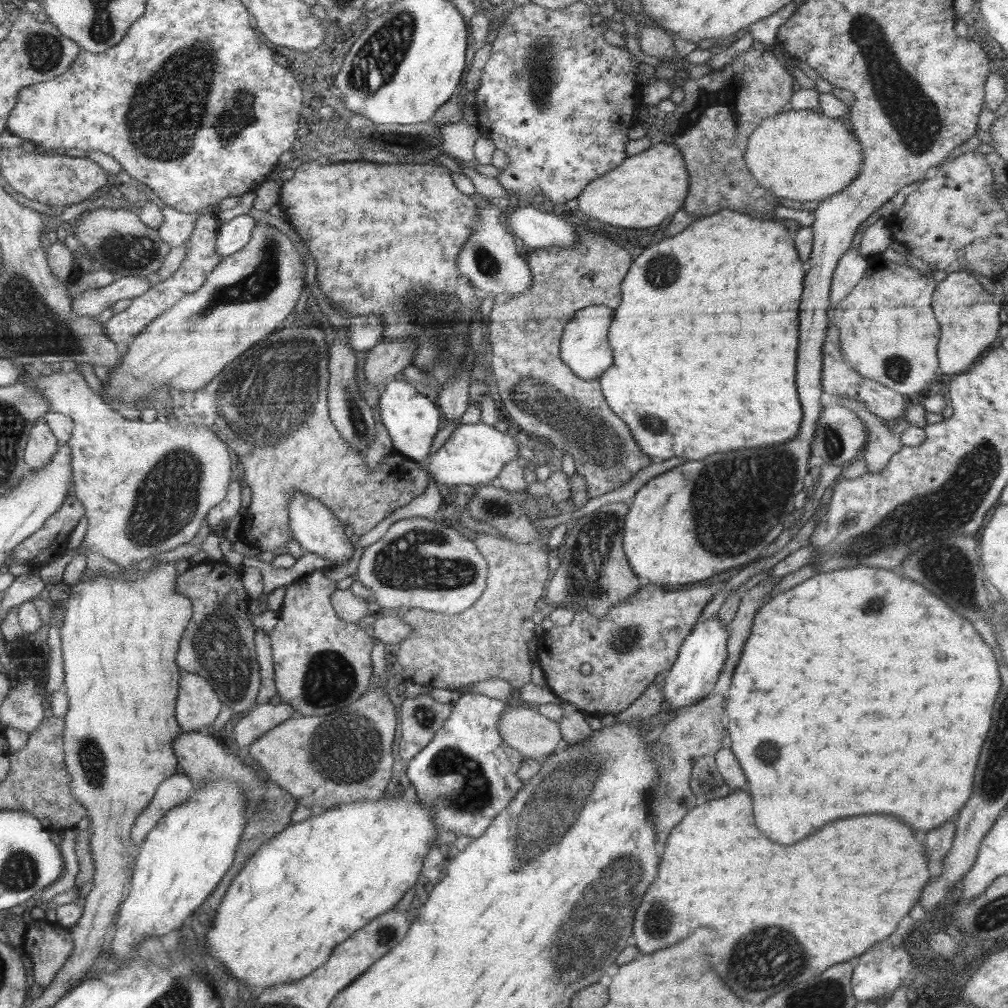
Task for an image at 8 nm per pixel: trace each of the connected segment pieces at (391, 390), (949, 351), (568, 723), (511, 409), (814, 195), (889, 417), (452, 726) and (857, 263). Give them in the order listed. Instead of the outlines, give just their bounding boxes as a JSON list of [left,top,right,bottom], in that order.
[[379,380,440,463],[932,272,1005,374],[558,700,595,744],[490,226,652,498],[745,109,863,204],[822,326,909,425],[406,691,524,839],[829,248,868,308]]

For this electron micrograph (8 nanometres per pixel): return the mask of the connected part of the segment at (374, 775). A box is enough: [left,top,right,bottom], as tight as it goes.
[249,686,399,816]

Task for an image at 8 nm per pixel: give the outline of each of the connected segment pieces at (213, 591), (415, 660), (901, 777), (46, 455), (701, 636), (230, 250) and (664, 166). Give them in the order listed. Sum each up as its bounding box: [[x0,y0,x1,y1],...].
[[176,562,260,715],[395,470,571,697],[725,564,1000,846],[25,416,58,470],[663,615,729,714],[216,213,255,257],[578,143,689,228]]

